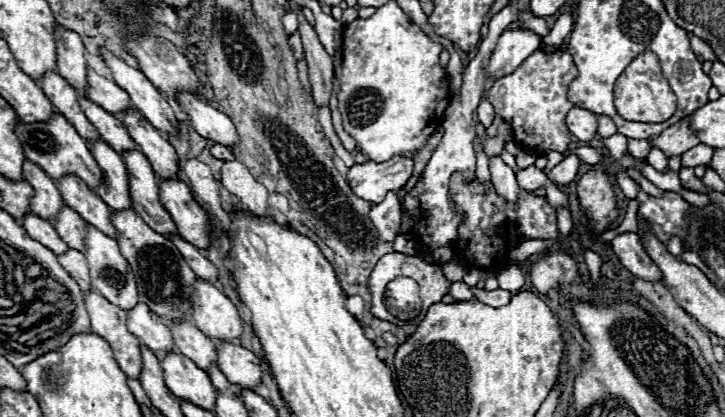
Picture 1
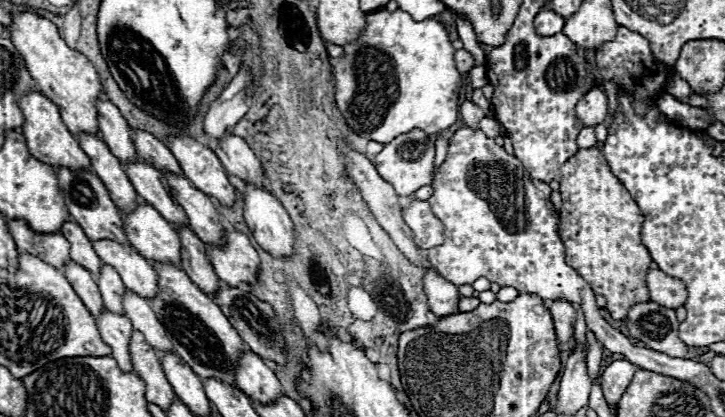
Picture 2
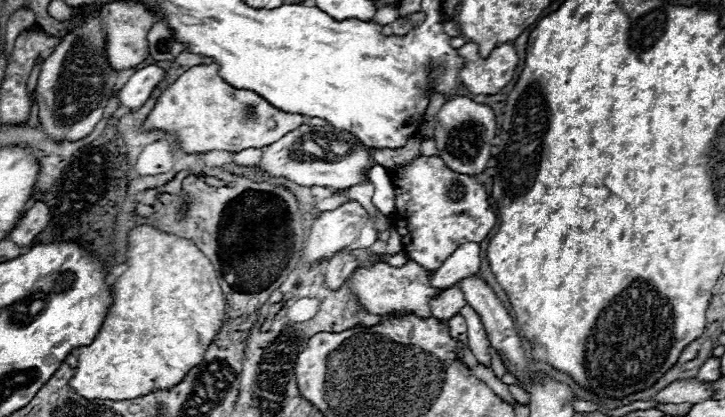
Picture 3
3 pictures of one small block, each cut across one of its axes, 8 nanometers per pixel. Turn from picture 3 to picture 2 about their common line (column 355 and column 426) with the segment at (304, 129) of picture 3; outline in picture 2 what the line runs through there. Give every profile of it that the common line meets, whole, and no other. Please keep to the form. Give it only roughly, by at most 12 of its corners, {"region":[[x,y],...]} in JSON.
{"region":[[418,128],[374,160],[398,196],[432,184],[434,144]]}

